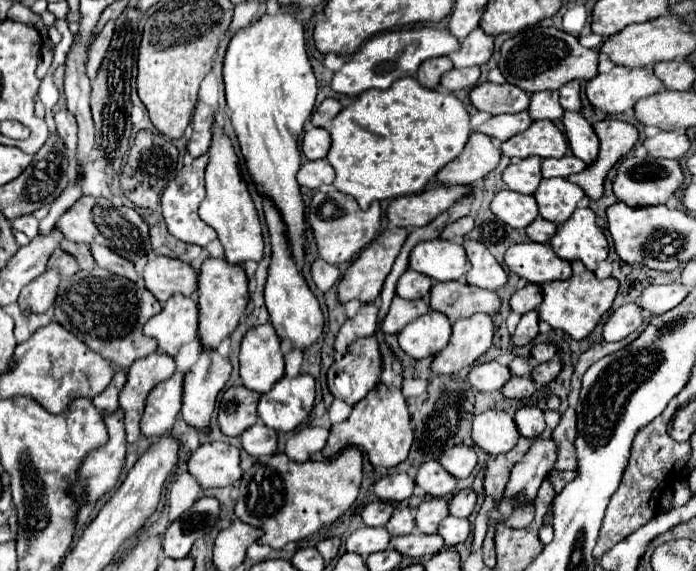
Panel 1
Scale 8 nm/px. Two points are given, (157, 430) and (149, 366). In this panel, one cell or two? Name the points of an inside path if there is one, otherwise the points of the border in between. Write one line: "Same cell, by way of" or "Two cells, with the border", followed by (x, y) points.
Two cells, with the border (142, 435), (140, 423), (141, 418), (144, 414), (146, 397), (157, 384), (160, 384), (161, 382), (168, 380), (176, 372)

